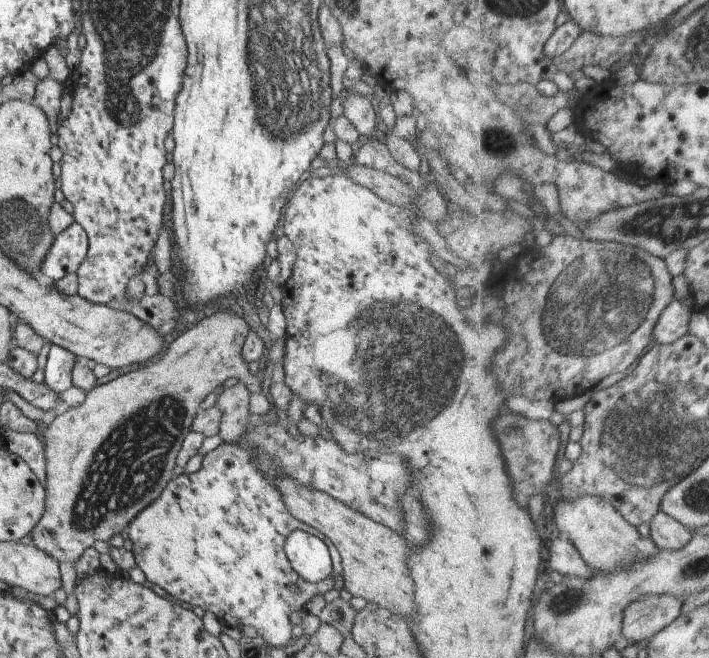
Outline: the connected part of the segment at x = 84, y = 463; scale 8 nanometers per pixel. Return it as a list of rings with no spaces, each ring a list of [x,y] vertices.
[[[221,310],[205,315],[194,326],[179,334],[159,356],[104,384],[94,386],[81,406],[71,407],[45,426],[44,438],[44,513],[30,530],[29,544],[42,550],[56,563],[74,564],[95,540],[107,541],[150,505],[175,476],[173,466],[199,403],[209,392],[219,390],[227,378],[247,374],[247,363],[240,355],[241,345],[251,332],[244,316]]]

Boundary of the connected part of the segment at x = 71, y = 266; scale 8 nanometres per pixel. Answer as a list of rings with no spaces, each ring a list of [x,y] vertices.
[[[71,223],[56,234],[52,246],[40,263],[41,279],[56,281],[69,273],[75,273],[88,249],[88,238],[80,224]]]

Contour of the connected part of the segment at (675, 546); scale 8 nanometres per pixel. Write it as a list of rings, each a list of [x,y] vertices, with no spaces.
[[[660,510],[650,522],[650,537],[661,549],[679,550],[689,544],[691,529]]]

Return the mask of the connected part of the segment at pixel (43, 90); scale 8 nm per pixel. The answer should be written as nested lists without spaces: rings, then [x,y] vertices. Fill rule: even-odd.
[[[46,76],[36,84],[31,102],[47,117],[49,130],[52,133],[58,129],[57,114],[59,114],[59,97],[63,86],[63,83]]]

